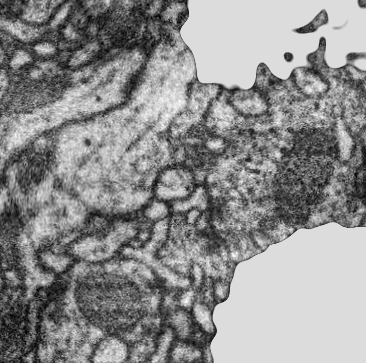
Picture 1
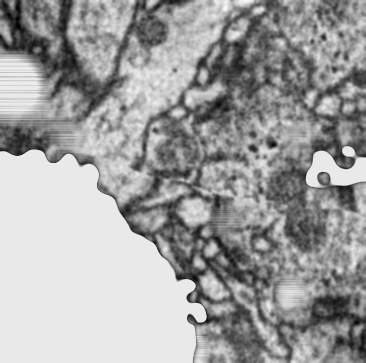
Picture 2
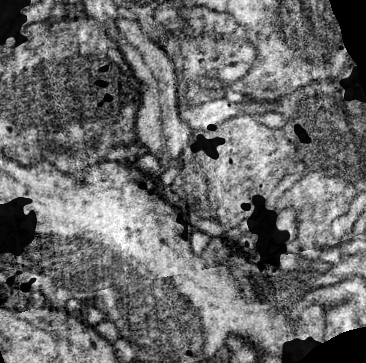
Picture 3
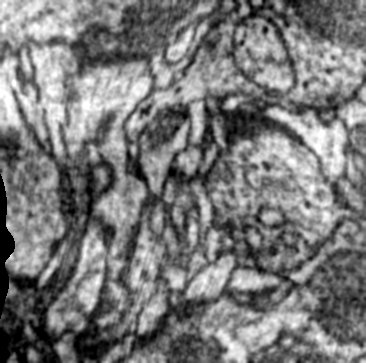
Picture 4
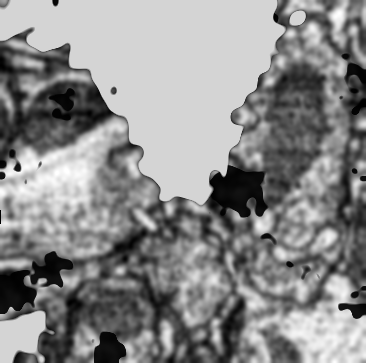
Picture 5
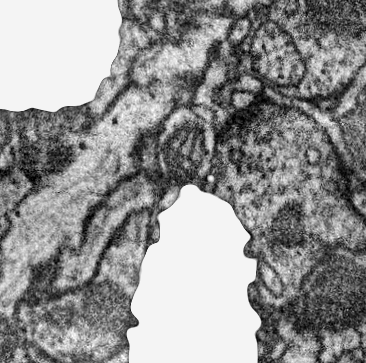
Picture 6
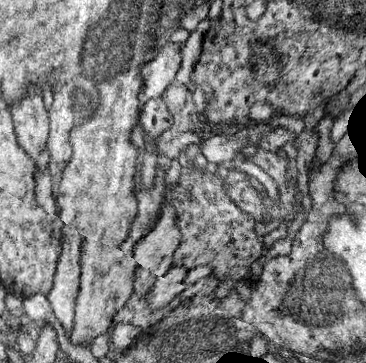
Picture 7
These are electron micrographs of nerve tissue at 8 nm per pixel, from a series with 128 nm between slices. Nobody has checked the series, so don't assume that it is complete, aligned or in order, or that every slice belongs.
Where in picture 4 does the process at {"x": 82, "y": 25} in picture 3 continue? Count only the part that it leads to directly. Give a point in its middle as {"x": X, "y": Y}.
{"x": 277, "y": 170}

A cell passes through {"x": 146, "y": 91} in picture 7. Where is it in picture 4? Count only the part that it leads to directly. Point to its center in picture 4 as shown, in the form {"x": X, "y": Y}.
{"x": 178, "y": 51}

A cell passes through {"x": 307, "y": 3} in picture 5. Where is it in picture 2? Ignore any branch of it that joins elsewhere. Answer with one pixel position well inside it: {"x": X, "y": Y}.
{"x": 237, "y": 33}

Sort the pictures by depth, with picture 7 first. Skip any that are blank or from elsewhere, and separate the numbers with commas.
7, 4, 6, 2, 1, 5, 3

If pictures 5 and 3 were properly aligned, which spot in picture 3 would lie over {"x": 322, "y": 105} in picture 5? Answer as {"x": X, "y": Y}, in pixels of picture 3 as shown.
{"x": 61, "y": 65}

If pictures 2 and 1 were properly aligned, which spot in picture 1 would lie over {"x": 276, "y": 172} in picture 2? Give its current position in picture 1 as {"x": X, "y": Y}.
{"x": 292, "y": 173}

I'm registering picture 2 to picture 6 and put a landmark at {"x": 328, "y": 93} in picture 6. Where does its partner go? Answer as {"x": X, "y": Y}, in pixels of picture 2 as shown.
{"x": 324, "y": 93}

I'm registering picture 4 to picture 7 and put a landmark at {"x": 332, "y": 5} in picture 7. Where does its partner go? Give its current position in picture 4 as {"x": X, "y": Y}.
{"x": 326, "y": 17}

